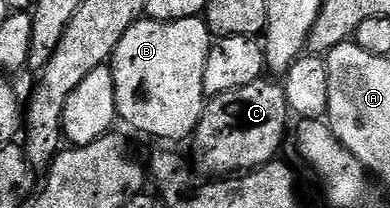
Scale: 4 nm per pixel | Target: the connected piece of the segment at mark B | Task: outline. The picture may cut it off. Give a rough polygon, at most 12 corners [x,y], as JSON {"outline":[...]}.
{"outline":[[135,22],[110,59],[119,121],[193,134],[214,35]]}

